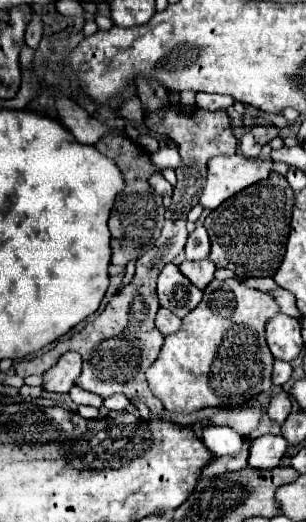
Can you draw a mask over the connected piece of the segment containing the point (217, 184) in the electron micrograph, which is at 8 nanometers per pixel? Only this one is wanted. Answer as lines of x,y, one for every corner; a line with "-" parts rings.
229,155
229,157
213,157
207,169
209,169
207,183
203,187
199,203
205,209
215,209
241,189
265,179
269,171
287,175
289,165
277,161
261,161
261,159
245,159
241,155

